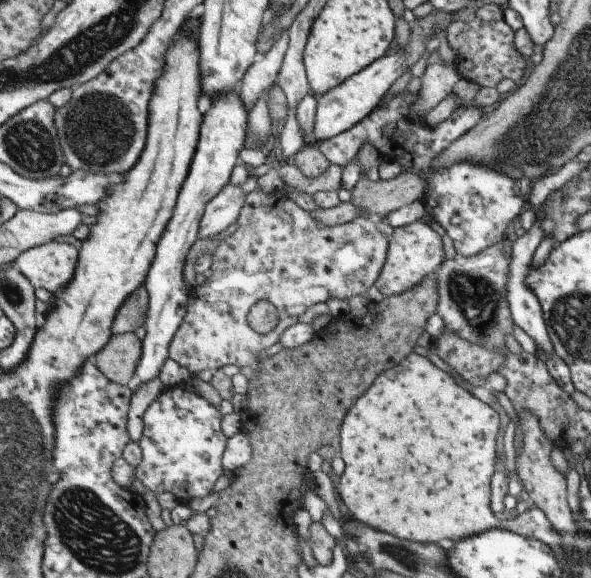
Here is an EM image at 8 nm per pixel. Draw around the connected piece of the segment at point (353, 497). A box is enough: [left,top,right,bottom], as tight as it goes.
[337,353,565,559]

